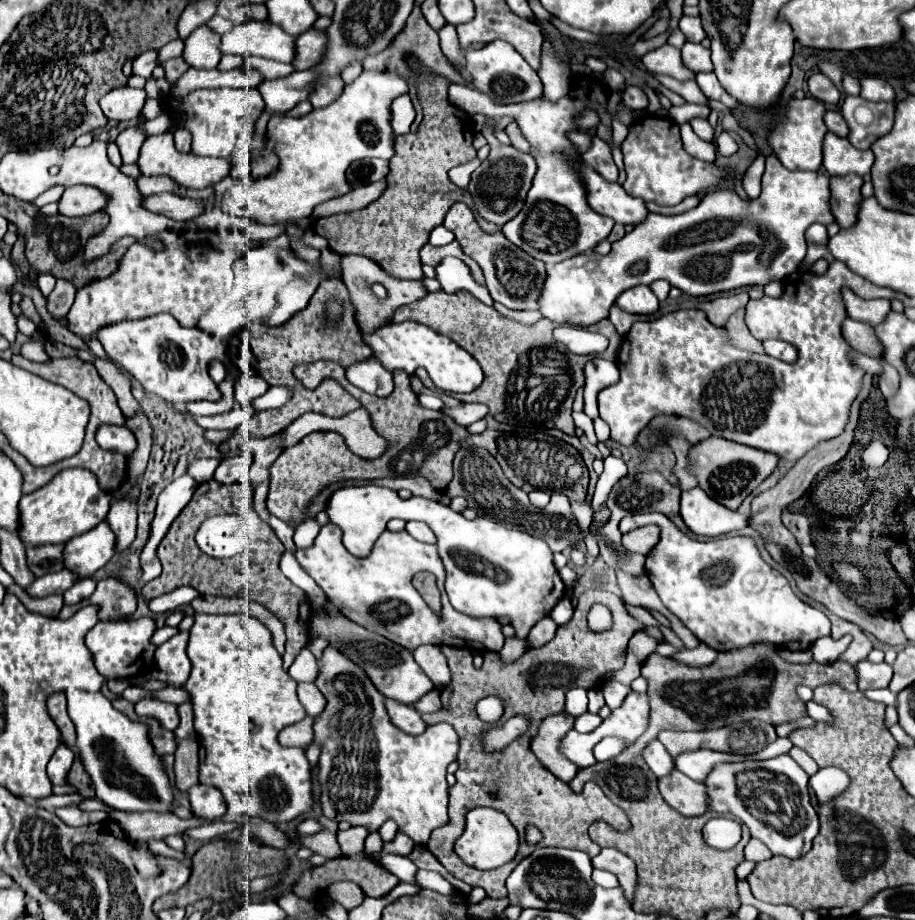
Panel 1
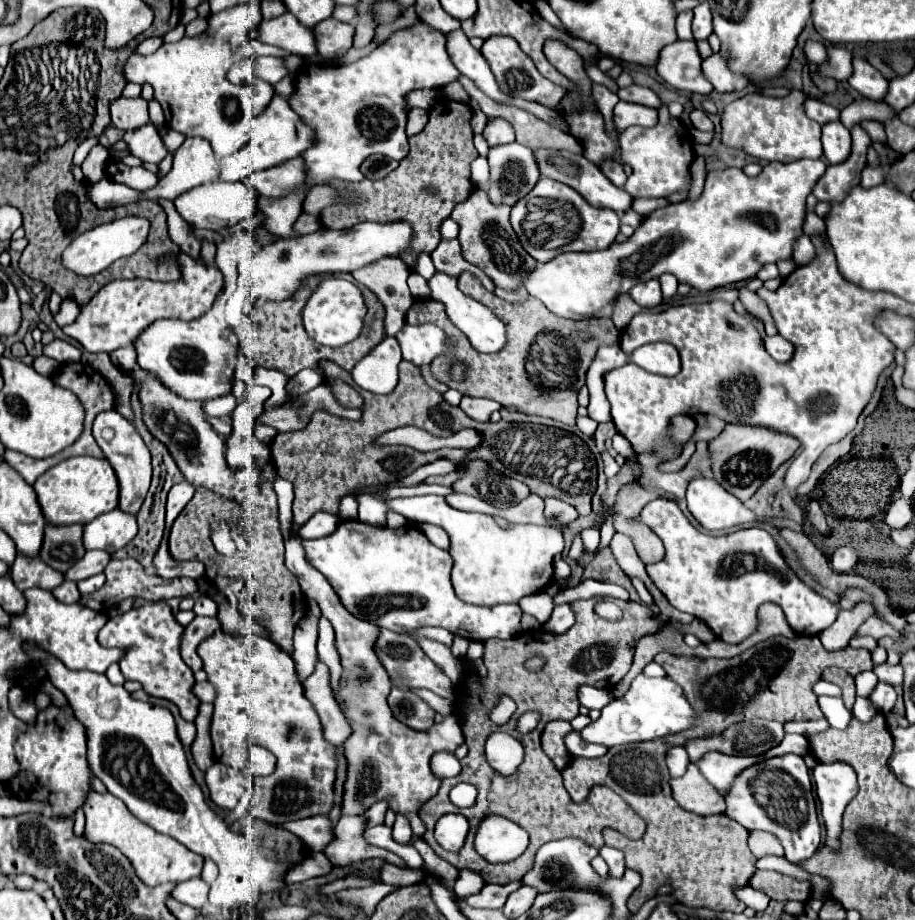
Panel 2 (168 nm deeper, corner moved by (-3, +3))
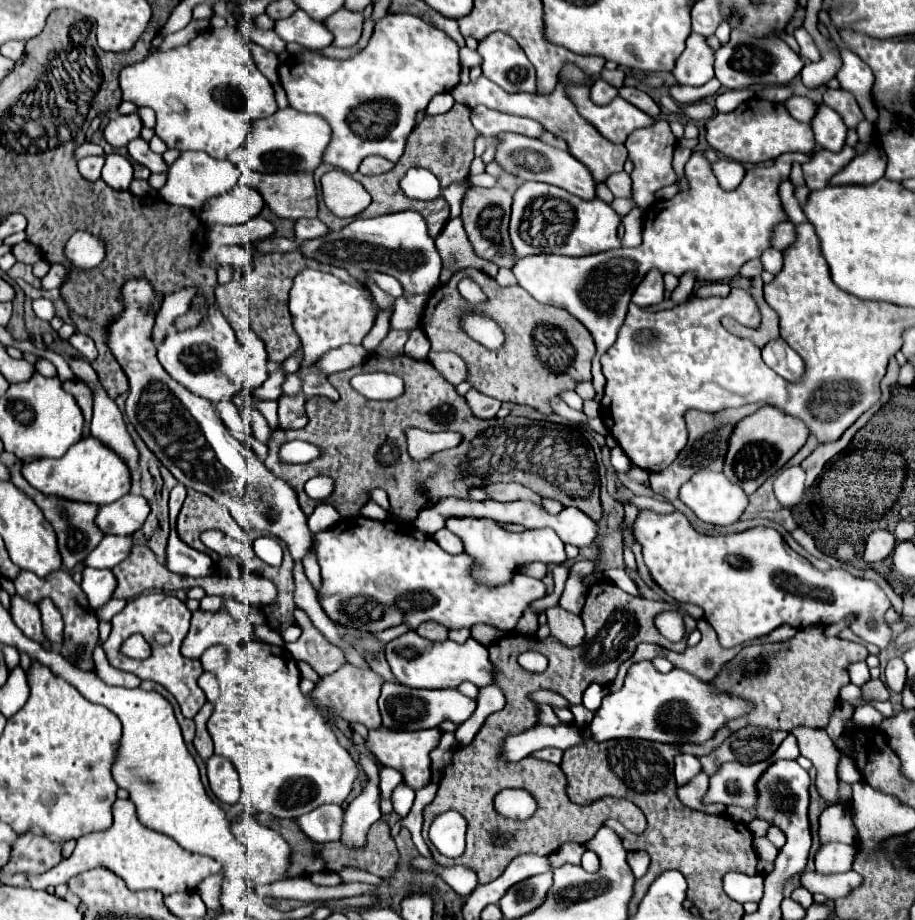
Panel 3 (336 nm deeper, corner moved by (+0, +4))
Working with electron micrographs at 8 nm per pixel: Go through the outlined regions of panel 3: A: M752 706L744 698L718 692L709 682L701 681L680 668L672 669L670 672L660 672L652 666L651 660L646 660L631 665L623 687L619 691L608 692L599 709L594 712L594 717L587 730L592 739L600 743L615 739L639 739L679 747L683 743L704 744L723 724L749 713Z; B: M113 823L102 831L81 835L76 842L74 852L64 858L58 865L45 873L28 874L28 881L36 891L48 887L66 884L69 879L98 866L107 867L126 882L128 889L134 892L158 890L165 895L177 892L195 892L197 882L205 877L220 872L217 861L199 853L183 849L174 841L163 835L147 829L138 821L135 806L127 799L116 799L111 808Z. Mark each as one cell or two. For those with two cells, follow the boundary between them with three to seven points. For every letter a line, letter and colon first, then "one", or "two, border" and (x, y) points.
A: one
B: one

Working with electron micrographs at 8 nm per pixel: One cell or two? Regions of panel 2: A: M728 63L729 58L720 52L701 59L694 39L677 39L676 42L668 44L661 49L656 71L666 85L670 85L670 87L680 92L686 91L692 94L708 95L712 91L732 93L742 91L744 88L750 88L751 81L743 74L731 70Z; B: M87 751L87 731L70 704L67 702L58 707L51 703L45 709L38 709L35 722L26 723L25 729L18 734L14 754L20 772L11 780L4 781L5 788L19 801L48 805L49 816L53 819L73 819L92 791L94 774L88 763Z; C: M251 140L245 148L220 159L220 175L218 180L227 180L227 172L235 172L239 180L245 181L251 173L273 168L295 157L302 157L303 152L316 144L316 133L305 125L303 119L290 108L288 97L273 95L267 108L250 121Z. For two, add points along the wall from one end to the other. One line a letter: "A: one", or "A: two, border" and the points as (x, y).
A: two, border (702, 59), (701, 68), (703, 74), (714, 90)
B: one
C: one

